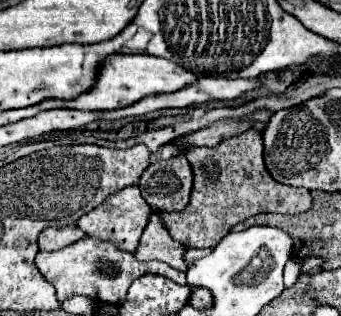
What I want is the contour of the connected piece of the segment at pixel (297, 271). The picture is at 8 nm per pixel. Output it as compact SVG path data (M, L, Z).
M290 258L286 262L286 268L284 268L284 284L286 288L292 288L292 284L296 284L296 280L300 278L302 274L302 264L304 264L304 258Z

